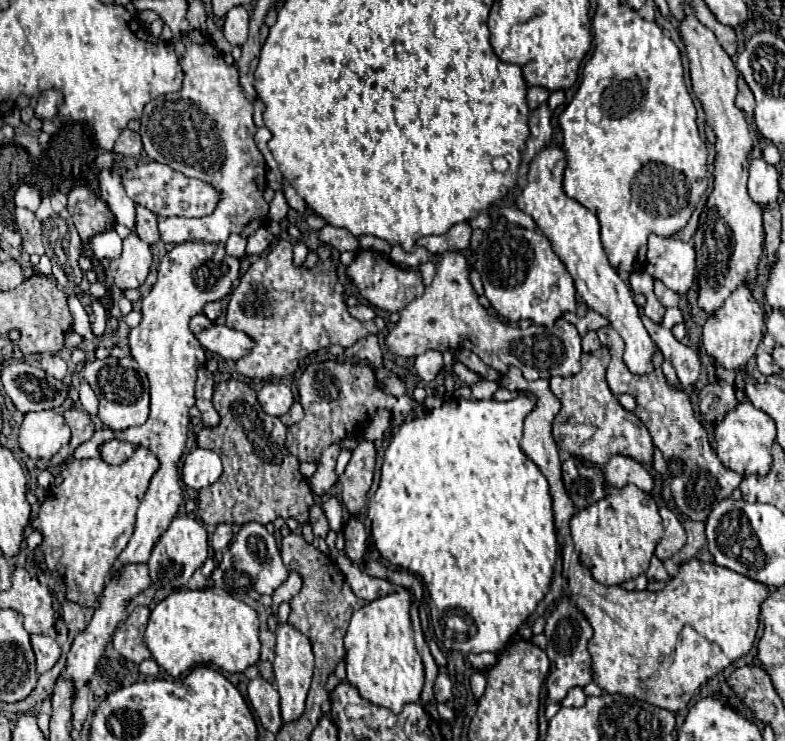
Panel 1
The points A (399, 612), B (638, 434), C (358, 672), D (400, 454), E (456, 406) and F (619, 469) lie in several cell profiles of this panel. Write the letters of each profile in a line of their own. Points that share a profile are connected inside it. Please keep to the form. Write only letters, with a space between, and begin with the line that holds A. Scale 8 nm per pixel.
A C
B
D E
F

